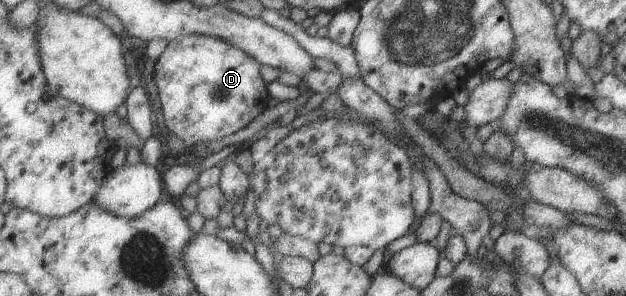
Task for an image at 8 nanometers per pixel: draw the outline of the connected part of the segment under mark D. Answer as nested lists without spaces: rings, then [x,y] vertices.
[[[187,35],[171,41],[155,62],[153,71],[168,130],[190,146],[203,141],[216,141],[248,127],[250,121],[268,109],[271,98],[268,83],[260,75],[260,64],[243,49],[212,36]]]

